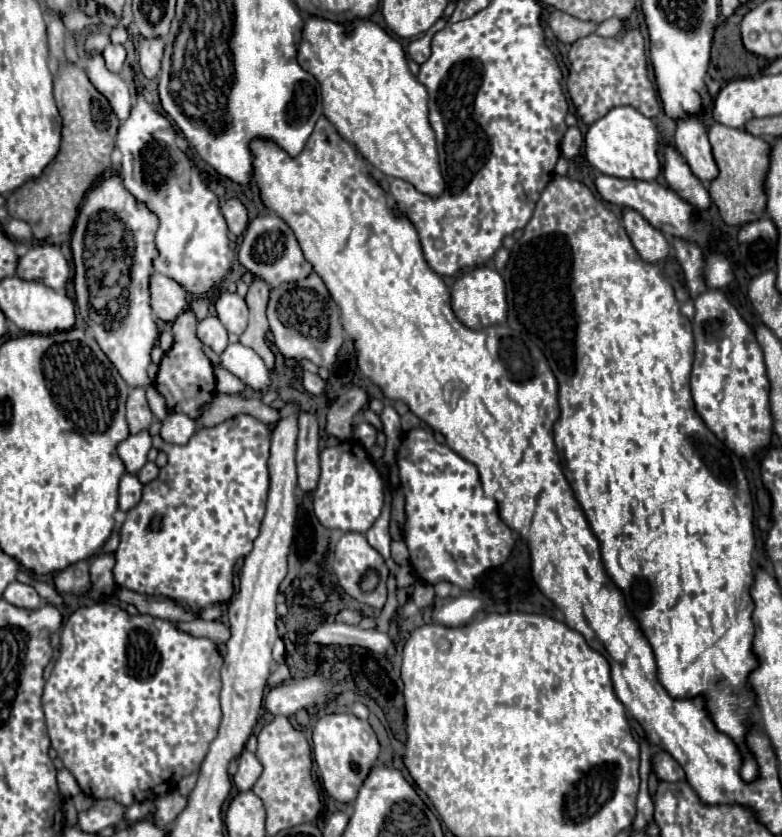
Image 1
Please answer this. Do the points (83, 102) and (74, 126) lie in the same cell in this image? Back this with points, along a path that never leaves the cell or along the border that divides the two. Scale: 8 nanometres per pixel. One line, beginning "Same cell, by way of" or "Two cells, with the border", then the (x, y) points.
Same cell, by way of (83, 120)

